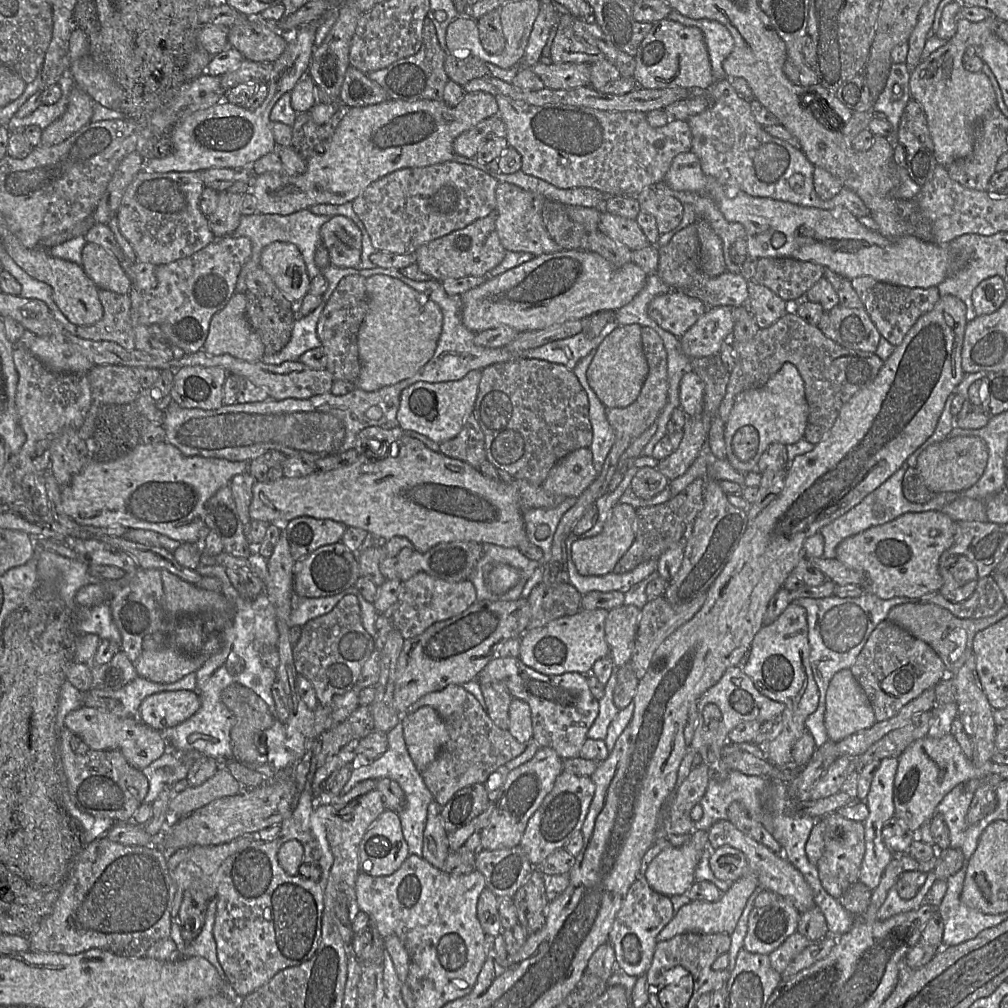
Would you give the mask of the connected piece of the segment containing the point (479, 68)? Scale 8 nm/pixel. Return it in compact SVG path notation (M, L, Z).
M447 53L444 62L444 71L449 80L465 85L472 79L491 76L486 62L471 53L465 57L458 57L457 53Z

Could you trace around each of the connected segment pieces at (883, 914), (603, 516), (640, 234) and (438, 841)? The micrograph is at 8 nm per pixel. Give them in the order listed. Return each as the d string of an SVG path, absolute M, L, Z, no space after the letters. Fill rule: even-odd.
M929 871L927 873L925 883L919 889L916 896L910 900L902 899L895 885L890 889L886 900L879 908L877 912L877 918L879 920L886 920L900 913L918 910L922 906L925 896L927 895L936 880L937 879L935 873L933 871Z
M630 467L626 471L622 482L617 486L617 488L612 492L605 493L595 502L598 511L598 517L596 523L590 530L579 535L578 537L580 538L573 539L572 541L570 541L570 544L568 544L568 551L566 551L566 559L567 559L567 552L572 551L571 546L575 541L579 539L594 537L599 533L601 533L612 508L617 503L620 503L619 502L620 497L623 495L626 489L628 489L631 486L630 485L631 481L638 472L638 470L639 468L637 467Z
M603 211L600 215L599 230L632 251L650 244L636 219L624 218L607 211Z
M432 800L427 809L422 847L423 859L437 869L442 869L449 853L448 833L443 827L440 810L441 806Z

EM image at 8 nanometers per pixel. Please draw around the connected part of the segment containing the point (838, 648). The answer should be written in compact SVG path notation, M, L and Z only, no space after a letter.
M863 592L860 596L858 597L854 597L854 598L839 598L837 596L830 596L830 597L826 597L826 598L819 598L819 599L813 599L813 598L800 598L797 599L795 602L802 606L806 612L807 612L807 624L808 624L808 640L809 640L809 645L810 645L810 655L809 655L809 662L811 665L811 669L812 669L812 673L813 673L813 677L814 680L817 684L818 690L819 690L819 704L817 709L810 714L806 721L805 721L805 728L806 730L808 730L812 736L813 739L815 741L815 745L816 747L821 747L823 744L825 744L829 739L828 734L827 734L827 730L826 727L824 725L824 713L825 713L825 709L826 709L826 691L828 689L830 680L832 679L832 677L834 676L834 674L842 669L845 668L850 668L857 656L859 655L859 653L861 652L862 648L864 647L865 643L867 642L869 636L871 635L871 633L873 632L873 630L876 628L876 626L881 622L887 619L888 617L888 613L891 610L891 608L897 606L897 605L901 605L901 604L905 604L905 603L910 603L910 602L914 602L914 601L924 601L924 600L918 600L918 599L911 599L911 598L907 598L907 597L894 597L891 599L881 599L878 596L871 594L869 592Z

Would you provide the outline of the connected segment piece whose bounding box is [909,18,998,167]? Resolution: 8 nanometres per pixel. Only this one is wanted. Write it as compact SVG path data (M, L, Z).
M989 18L972 22L959 19L955 35L910 72L910 99L918 102L924 110L938 165L947 167L972 152L977 125L996 106L996 95L988 77L982 71L967 71L963 65L963 55L969 46L979 47L989 35L995 33L997 20Z

